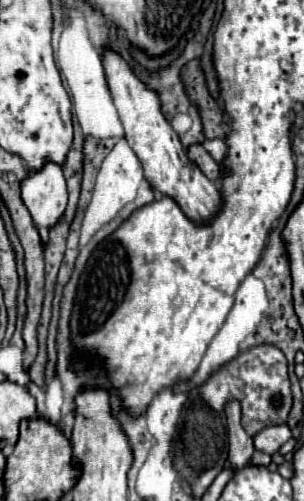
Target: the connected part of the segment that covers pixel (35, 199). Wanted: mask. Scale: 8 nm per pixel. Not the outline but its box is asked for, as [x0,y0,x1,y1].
[21,162,67,228]

